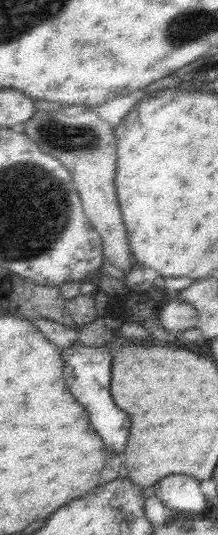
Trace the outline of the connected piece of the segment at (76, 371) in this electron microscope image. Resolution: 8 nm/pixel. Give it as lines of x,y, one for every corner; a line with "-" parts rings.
76,344
74,348
63,350
65,360
65,374
67,382
71,384
71,390
75,398
87,408
91,414
91,424
103,438
105,446
110,450
115,450
121,455
127,440
127,430
129,430
129,418
123,410
119,410
111,397
111,362
110,350
103,348
87,348

